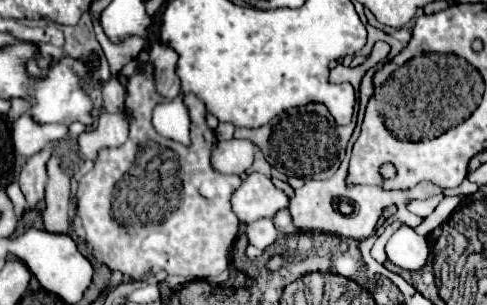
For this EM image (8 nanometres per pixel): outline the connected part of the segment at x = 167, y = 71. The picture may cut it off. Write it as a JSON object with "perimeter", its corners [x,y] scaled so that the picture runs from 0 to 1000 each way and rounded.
{"perimeter":[[[314,144],[306,190],[310,190],[310,210],[314,210],[314,236],[318,236],[314,249],[318,249],[322,302],[339,328],[355,328],[368,308],[368,282],[372,282],[372,269],[359,243],[363,177],[335,144]]]}

